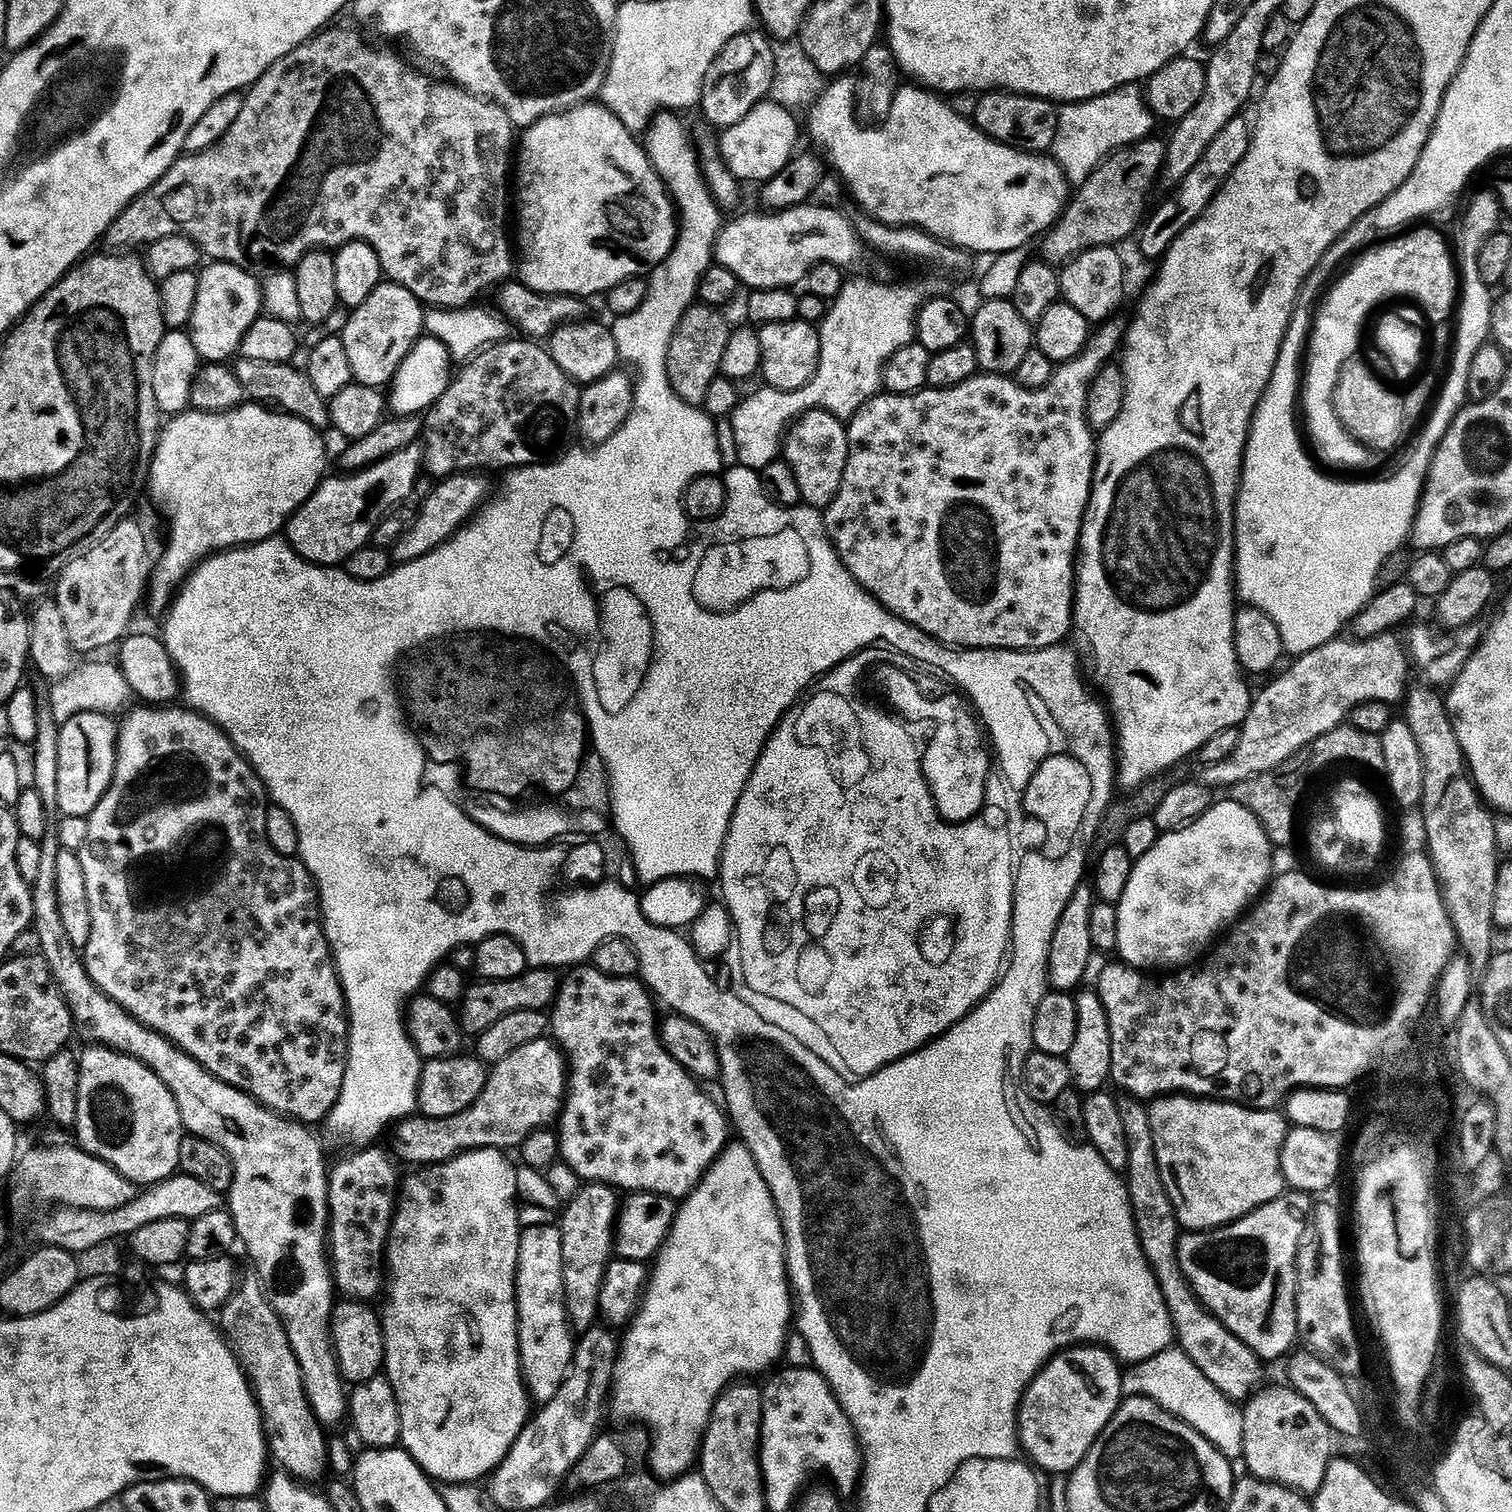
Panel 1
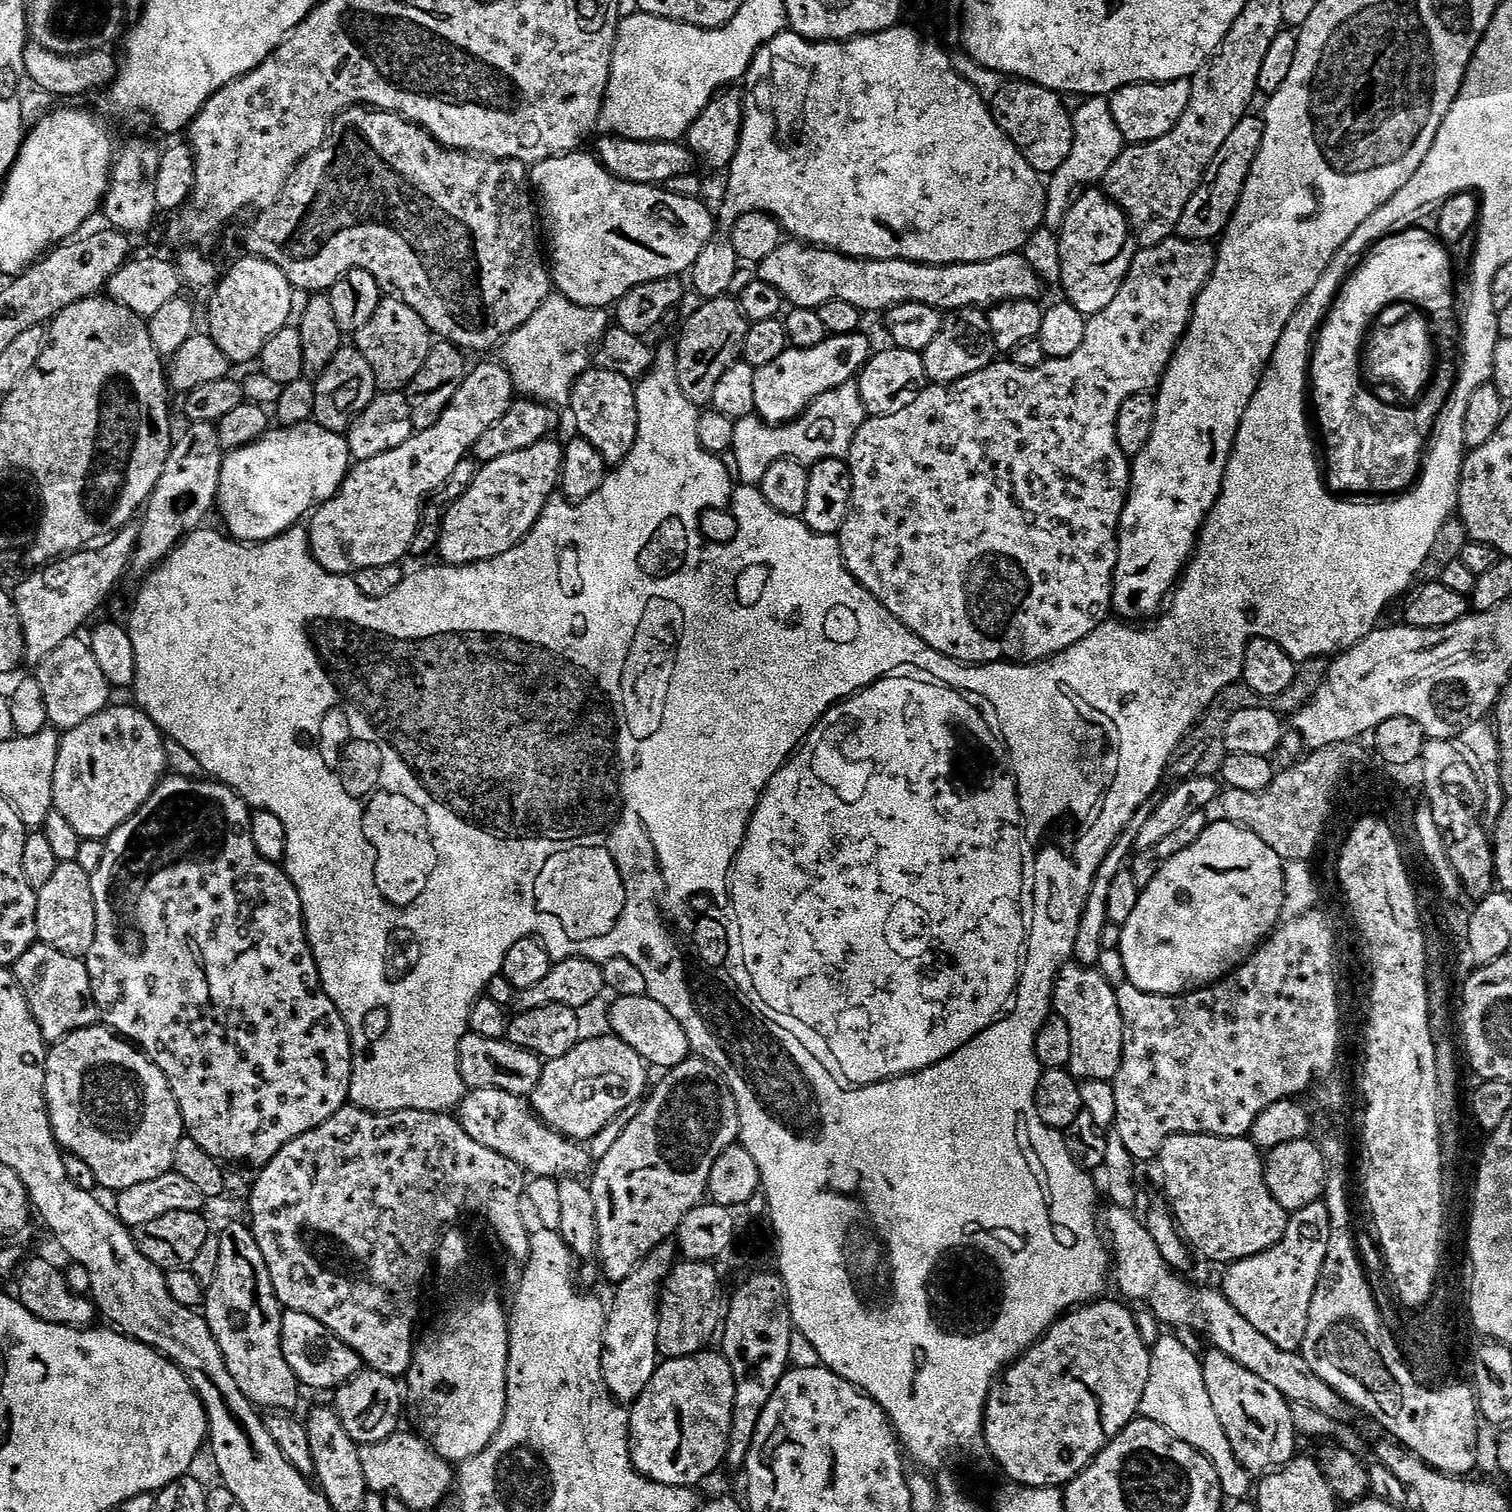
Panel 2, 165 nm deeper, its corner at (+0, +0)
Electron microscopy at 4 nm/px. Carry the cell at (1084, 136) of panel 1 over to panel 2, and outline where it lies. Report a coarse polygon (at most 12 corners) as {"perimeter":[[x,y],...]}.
{"perimeter":[[1105,97],[1072,112],[1070,158],[1046,180],[1043,227],[1060,229],[1078,193],[1126,147]]}

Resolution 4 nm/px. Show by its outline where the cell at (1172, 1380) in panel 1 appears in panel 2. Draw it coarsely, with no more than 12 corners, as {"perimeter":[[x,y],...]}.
{"perimeter":[[1178,1337],[1151,1345],[1139,1415],[1214,1466],[1245,1499],[1242,1467],[1214,1414],[1201,1357]]}

